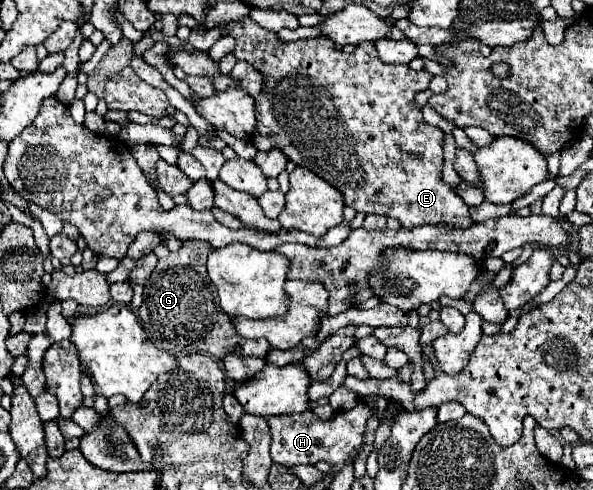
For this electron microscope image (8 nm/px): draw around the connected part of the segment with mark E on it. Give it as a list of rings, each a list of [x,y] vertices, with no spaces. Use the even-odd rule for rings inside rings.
[[[251,17],[219,23],[219,27],[223,35],[235,39],[235,57],[251,63],[263,75],[263,89],[255,97],[257,127],[253,131],[253,145],[259,151],[279,147],[295,165],[311,169],[337,187],[345,195],[347,207],[365,215],[395,217],[405,229],[421,225],[467,229],[475,223],[469,207],[441,179],[443,131],[425,123],[415,103],[415,95],[429,89],[429,81],[433,79],[429,71],[413,71],[409,65],[385,65],[377,55],[375,41],[363,41],[353,53],[345,53],[335,49],[331,39],[283,43],[273,31],[259,27]]]

